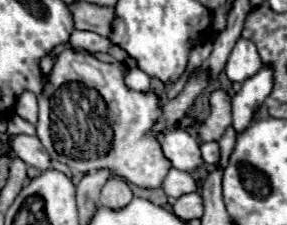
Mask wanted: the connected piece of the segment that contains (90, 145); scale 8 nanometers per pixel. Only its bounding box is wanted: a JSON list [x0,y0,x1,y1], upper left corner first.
[37,49,171,187]

